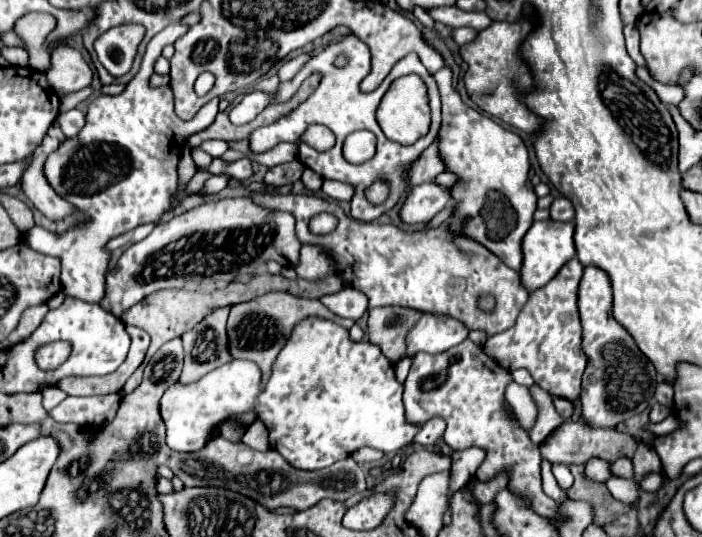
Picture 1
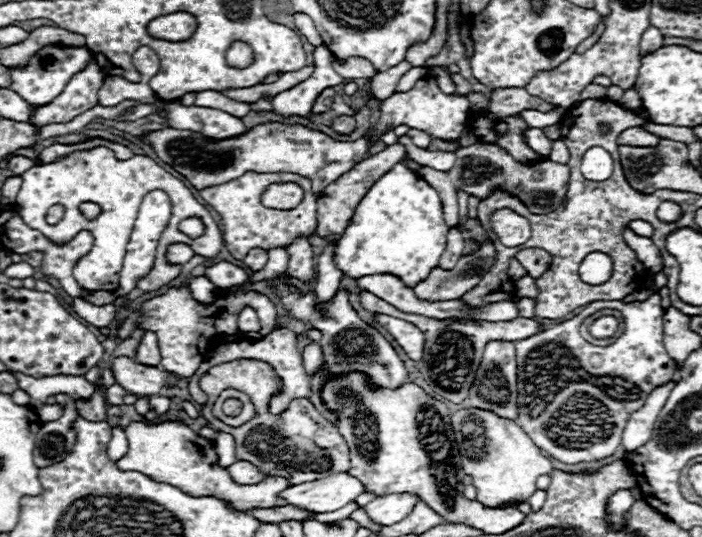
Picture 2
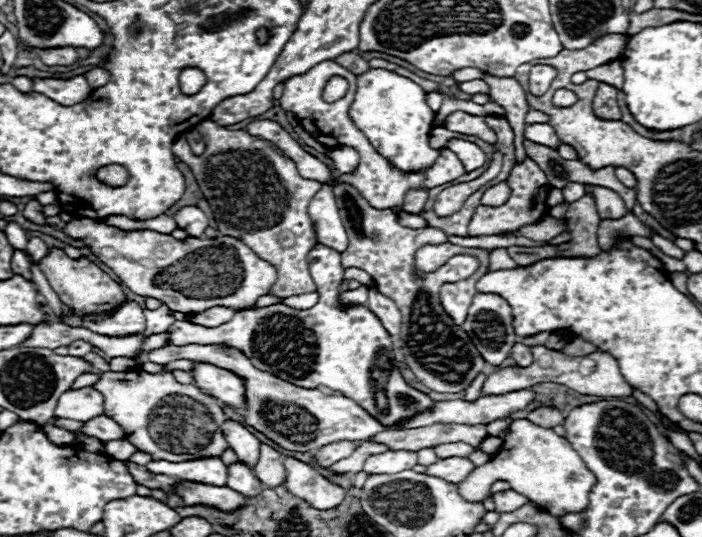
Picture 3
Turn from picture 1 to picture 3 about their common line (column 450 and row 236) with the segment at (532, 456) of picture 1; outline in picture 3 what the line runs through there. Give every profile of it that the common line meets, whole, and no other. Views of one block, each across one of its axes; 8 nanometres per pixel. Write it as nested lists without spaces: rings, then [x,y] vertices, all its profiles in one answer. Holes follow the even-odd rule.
[[[342,184],[342,186],[336,186],[334,188],[334,198],[336,198],[336,204],[340,206],[340,218],[344,222],[344,228],[346,228],[346,234],[348,234],[348,240],[350,240],[350,246],[346,248],[346,252],[342,252],[342,268],[350,268],[350,266],[356,266],[356,268],[362,268],[366,270],[376,286],[378,286],[378,292],[390,296],[400,312],[402,312],[402,332],[400,332],[400,338],[406,342],[404,344],[404,356],[406,356],[406,364],[412,368],[412,372],[416,374],[416,378],[428,386],[430,390],[434,392],[460,392],[460,390],[466,390],[466,386],[476,378],[476,374],[480,374],[486,366],[486,360],[480,356],[478,348],[472,344],[470,336],[452,322],[452,318],[444,312],[444,308],[440,306],[440,298],[438,298],[438,290],[444,282],[450,282],[450,280],[460,280],[460,278],[468,278],[472,276],[472,272],[476,270],[476,266],[452,266],[452,268],[442,268],[438,274],[428,274],[424,276],[424,280],[416,280],[414,278],[414,252],[422,246],[422,244],[428,244],[428,242],[446,242],[448,236],[438,230],[438,228],[424,228],[424,232],[418,232],[418,230],[412,230],[412,228],[406,228],[406,226],[400,226],[398,224],[398,216],[392,212],[392,210],[376,210],[372,208],[352,186],[348,184]]]

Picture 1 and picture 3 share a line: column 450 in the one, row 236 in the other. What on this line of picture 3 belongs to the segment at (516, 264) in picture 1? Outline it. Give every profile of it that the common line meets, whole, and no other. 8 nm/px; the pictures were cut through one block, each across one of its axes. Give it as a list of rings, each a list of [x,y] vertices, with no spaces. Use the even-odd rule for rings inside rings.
[[[72,218],[62,230],[72,238],[82,238],[132,292],[158,298],[172,310],[184,314],[196,314],[210,306],[228,306],[234,310],[250,308],[256,298],[268,294],[270,286],[276,282],[274,266],[260,260],[244,242],[230,236],[188,236],[186,240],[176,240],[170,234],[120,230],[90,218]]]

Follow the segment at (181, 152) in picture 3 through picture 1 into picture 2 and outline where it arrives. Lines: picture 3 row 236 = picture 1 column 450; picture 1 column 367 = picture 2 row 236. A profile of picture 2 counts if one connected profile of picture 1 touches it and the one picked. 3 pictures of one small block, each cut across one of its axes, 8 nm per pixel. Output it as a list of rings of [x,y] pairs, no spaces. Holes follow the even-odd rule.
[[[280,172],[280,174],[244,174],[238,176],[230,182],[218,184],[218,186],[210,186],[200,190],[200,196],[206,200],[206,204],[210,204],[222,218],[224,224],[224,244],[228,248],[228,252],[236,258],[242,260],[248,250],[252,248],[264,248],[264,250],[272,250],[272,248],[284,248],[288,246],[298,234],[312,234],[316,230],[318,218],[316,218],[316,200],[312,196],[312,188],[310,188],[310,180],[300,176],[300,174],[290,174],[290,172]],[[282,182],[294,182],[300,188],[304,188],[304,202],[294,208],[294,210],[274,210],[274,208],[266,208],[260,200],[264,186],[270,184],[282,184]]]

